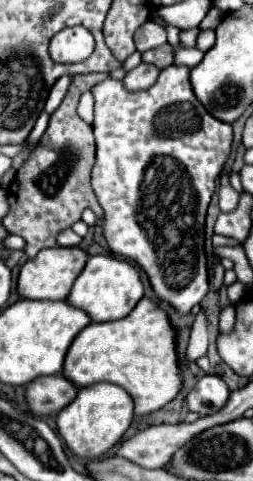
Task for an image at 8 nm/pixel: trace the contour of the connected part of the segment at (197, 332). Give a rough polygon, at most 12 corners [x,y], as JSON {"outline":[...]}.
{"outline":[[196,315],[186,351],[197,360],[208,350],[207,316]]}

